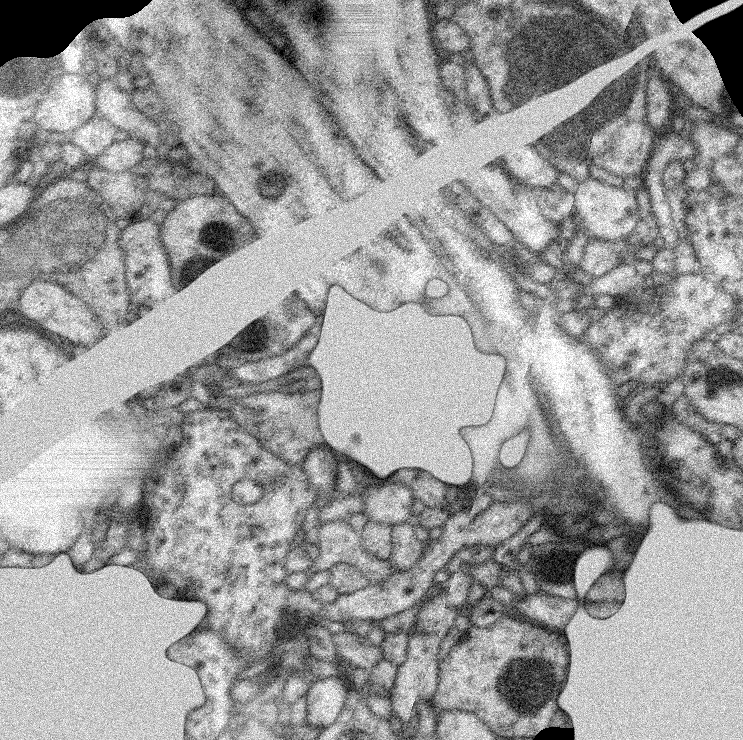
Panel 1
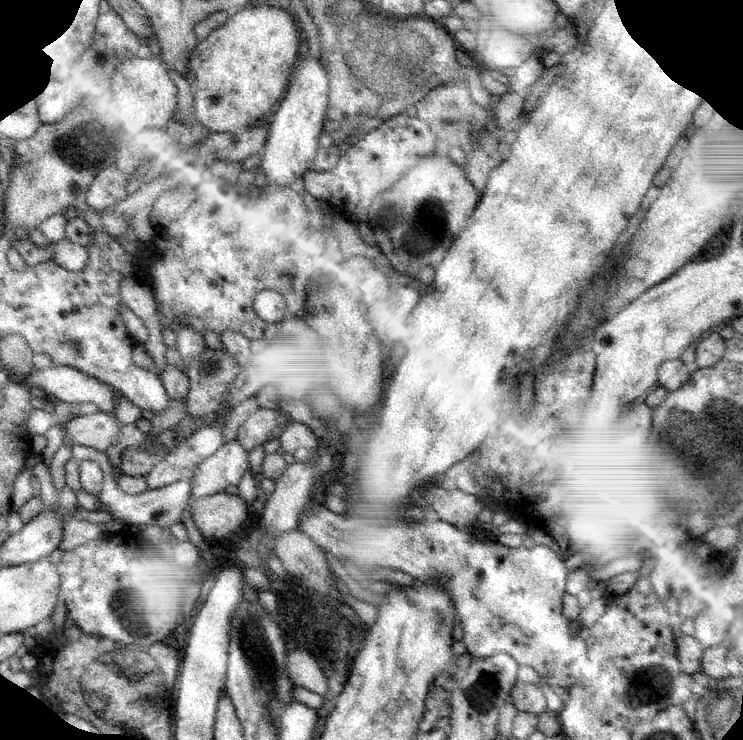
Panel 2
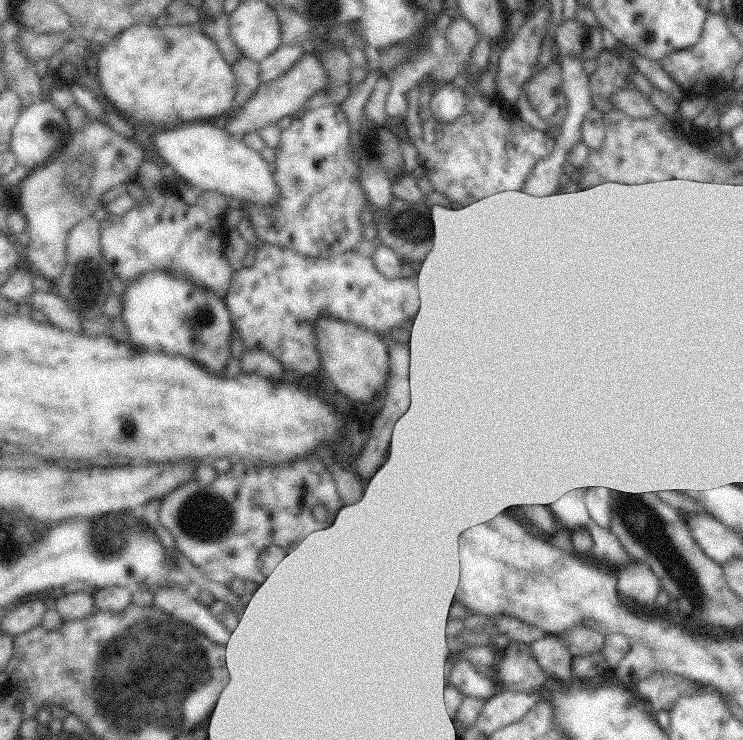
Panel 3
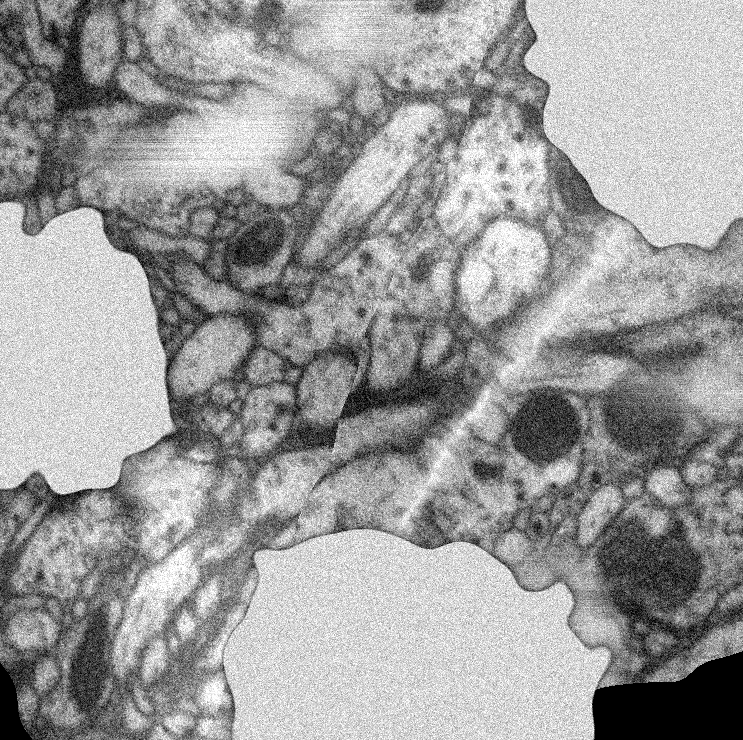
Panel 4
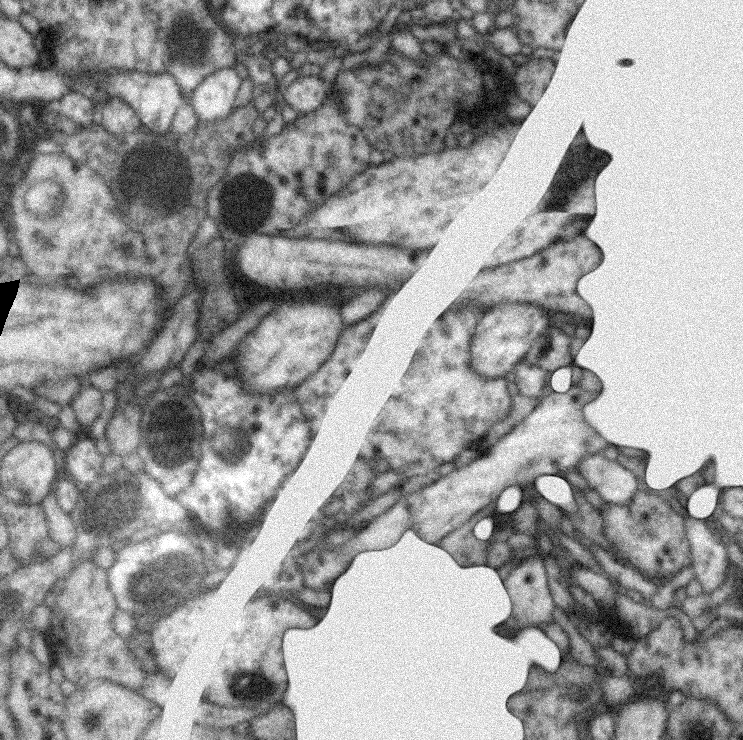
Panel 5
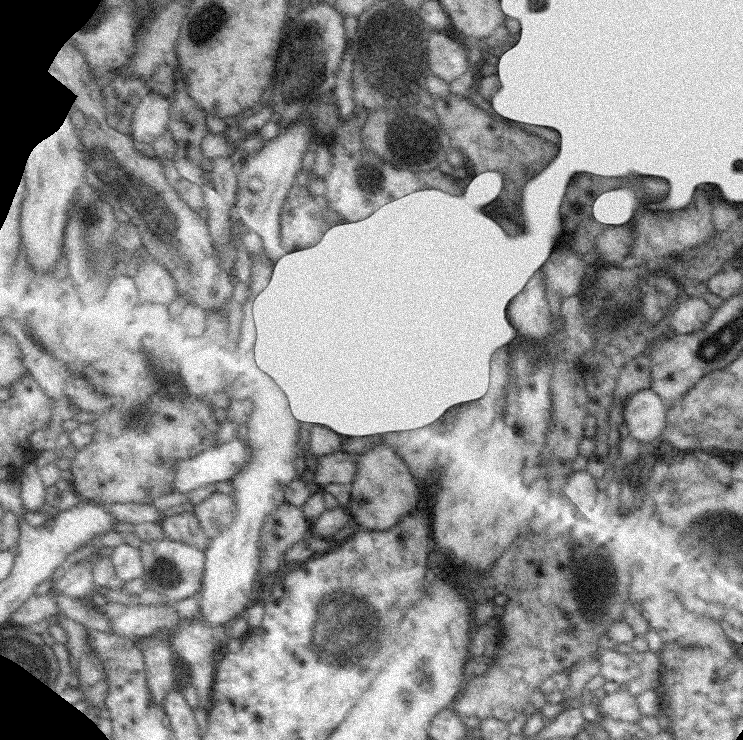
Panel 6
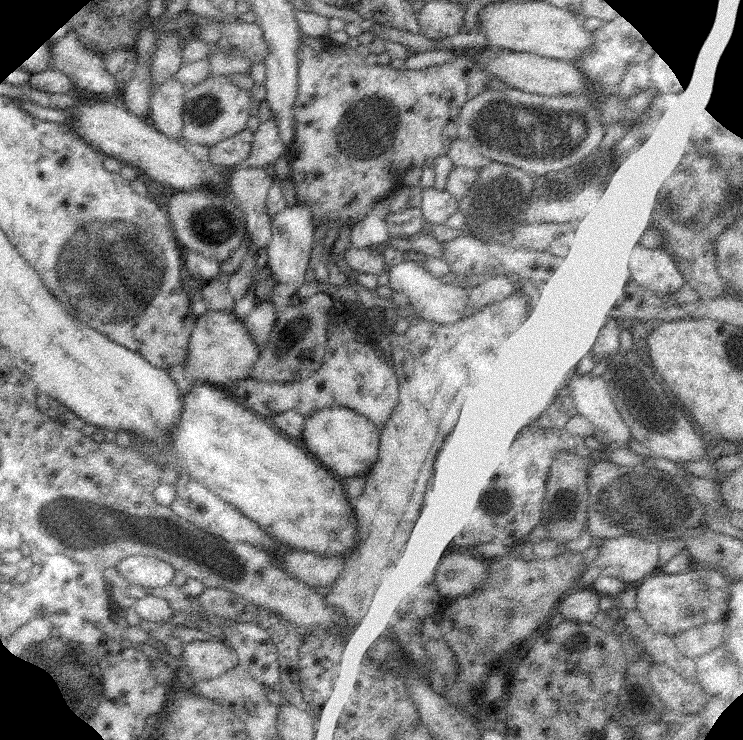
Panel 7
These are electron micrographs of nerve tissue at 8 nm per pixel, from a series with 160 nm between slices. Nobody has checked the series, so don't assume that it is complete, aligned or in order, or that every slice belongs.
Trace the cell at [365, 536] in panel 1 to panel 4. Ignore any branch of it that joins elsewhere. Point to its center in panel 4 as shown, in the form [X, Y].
[262, 368]

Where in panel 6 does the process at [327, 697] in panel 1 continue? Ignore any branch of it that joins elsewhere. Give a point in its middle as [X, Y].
[220, 464]

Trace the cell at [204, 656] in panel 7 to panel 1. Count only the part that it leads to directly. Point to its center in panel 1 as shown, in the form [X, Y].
[525, 164]

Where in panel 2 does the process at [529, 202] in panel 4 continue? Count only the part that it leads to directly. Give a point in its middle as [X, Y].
[373, 163]

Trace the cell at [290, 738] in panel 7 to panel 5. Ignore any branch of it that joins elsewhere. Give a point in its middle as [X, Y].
[121, 119]

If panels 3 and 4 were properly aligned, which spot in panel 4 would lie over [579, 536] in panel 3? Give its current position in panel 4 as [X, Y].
[182, 601]

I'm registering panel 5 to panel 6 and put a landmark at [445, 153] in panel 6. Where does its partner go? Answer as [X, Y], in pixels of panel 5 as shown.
[166, 399]

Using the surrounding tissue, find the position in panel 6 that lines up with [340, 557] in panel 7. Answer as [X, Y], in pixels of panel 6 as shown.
[521, 318]

